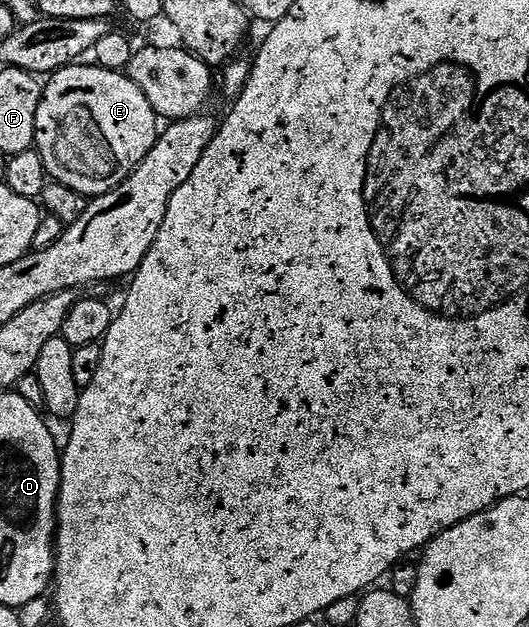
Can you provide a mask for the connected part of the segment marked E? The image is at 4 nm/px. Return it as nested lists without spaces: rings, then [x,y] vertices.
[[[86,65],[55,71],[43,86],[40,109],[36,109],[34,147],[53,182],[97,197],[119,187],[148,157],[160,134],[160,120],[129,74],[82,66]]]

